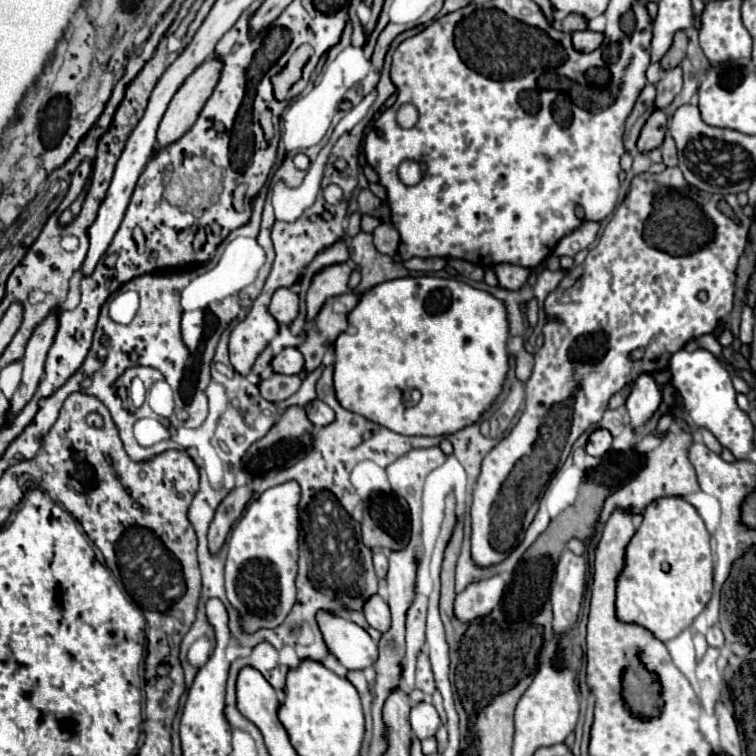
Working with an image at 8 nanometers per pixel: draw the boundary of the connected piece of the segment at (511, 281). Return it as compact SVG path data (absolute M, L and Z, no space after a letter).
M498 264L494 266L496 276L498 276L498 288L504 290L520 290L530 276L530 270L524 266L514 266L514 264Z

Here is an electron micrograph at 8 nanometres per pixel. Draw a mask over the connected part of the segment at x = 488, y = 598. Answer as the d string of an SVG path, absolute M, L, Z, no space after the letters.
M494 574L486 580L478 580L468 584L454 602L454 610L456 610L456 618L460 622L470 622L478 616L486 616L490 614L504 592L504 584L502 584L502 576Z

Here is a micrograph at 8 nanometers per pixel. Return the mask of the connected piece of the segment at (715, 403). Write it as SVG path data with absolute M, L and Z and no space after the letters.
M698 348L694 352L678 350L670 360L670 372L672 384L682 394L684 410L694 420L694 424L710 430L724 448L728 448L738 460L744 460L754 448L754 426L748 414L736 404L736 390L728 370L708 350Z

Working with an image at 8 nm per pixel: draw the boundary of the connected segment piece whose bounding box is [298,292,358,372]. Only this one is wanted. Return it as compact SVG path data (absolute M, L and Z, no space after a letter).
M346 292L342 296L336 296L330 300L320 314L316 316L316 324L312 330L306 332L304 342L298 346L298 350L304 354L304 370L312 372L322 364L322 356L326 348L336 340L338 334L342 334L348 326L346 316L348 312L358 304L358 294Z

